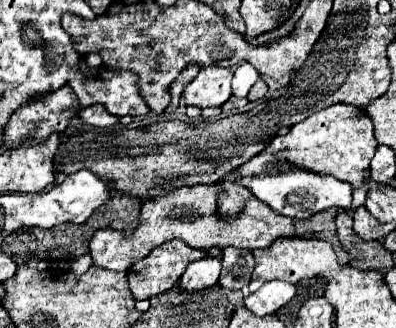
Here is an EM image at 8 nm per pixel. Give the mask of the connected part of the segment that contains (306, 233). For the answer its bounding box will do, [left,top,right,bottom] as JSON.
[295,207,349,265]

